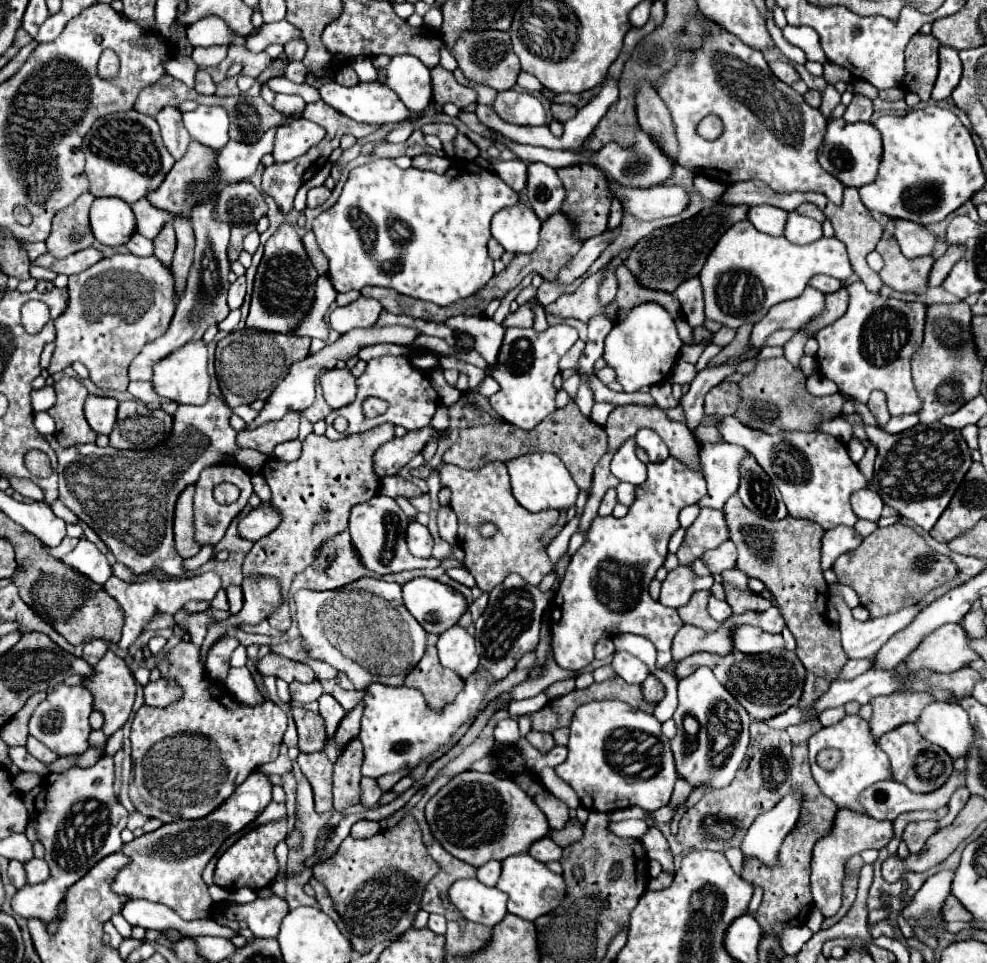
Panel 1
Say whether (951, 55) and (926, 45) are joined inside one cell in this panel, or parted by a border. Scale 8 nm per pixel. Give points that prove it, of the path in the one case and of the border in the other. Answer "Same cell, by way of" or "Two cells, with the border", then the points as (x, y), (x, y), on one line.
Two cells, with the border (931, 101), (932, 90), (935, 86), (938, 77), (938, 50), (940, 44)

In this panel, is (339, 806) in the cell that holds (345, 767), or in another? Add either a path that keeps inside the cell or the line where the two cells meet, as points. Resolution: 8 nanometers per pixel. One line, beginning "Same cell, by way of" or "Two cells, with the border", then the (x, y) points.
Same cell, by way of (343, 787)

